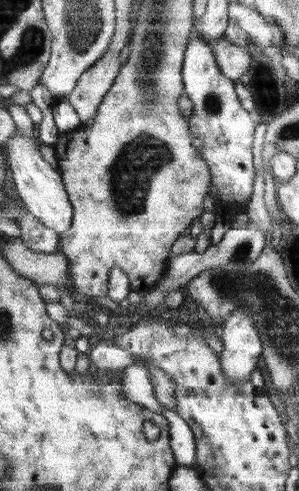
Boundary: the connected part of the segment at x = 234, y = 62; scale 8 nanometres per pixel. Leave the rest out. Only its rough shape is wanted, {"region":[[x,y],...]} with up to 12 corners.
{"region":[[222,37],[210,50],[222,76],[236,81],[250,58]]}

